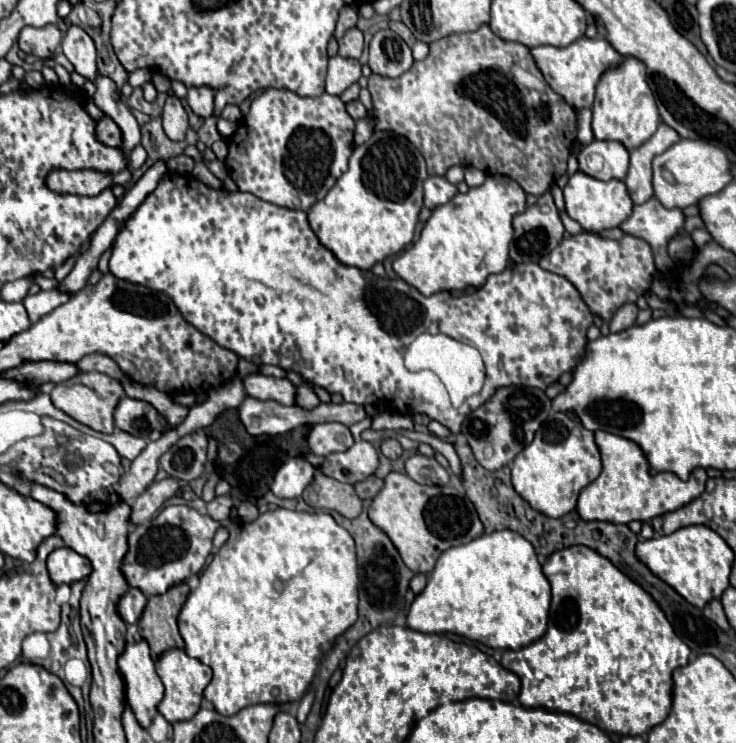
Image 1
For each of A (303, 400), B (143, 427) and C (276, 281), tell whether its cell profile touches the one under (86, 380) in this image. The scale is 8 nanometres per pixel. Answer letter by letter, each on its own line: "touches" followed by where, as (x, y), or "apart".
A: apart
B: touches (114, 410)
C: apart

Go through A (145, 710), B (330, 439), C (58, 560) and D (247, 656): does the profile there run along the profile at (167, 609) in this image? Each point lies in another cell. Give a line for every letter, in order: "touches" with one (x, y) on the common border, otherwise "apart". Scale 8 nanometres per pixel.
A: touches (148, 647)
B: apart
C: apart
D: touches (177, 623)

